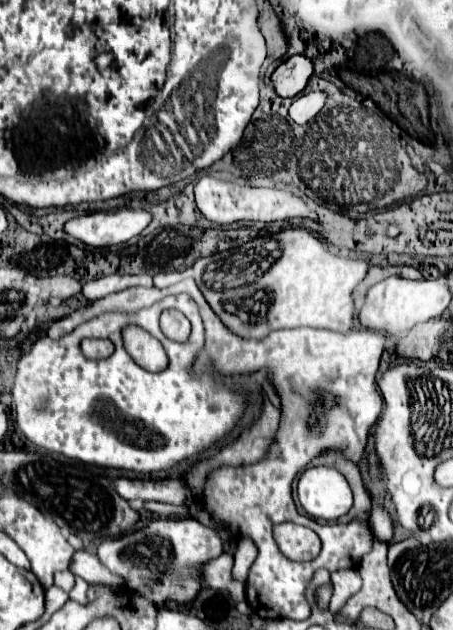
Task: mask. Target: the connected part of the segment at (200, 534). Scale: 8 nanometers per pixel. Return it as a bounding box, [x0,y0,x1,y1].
[97,517,223,605]

